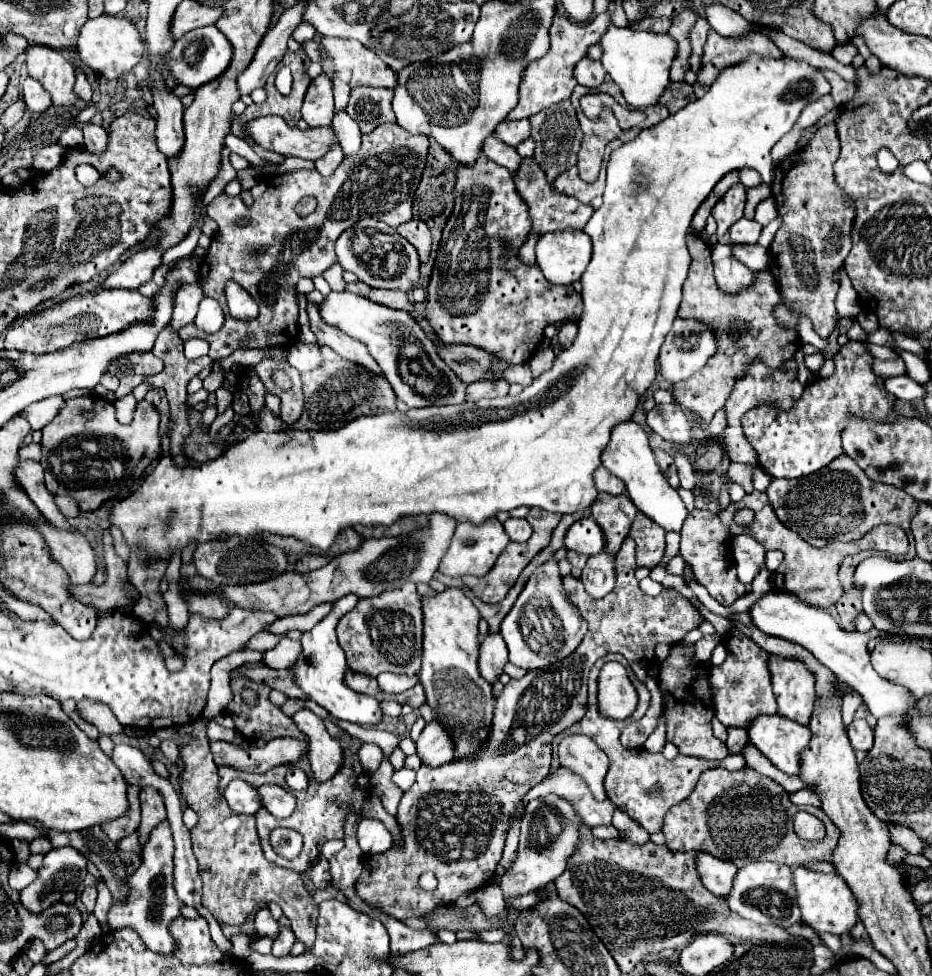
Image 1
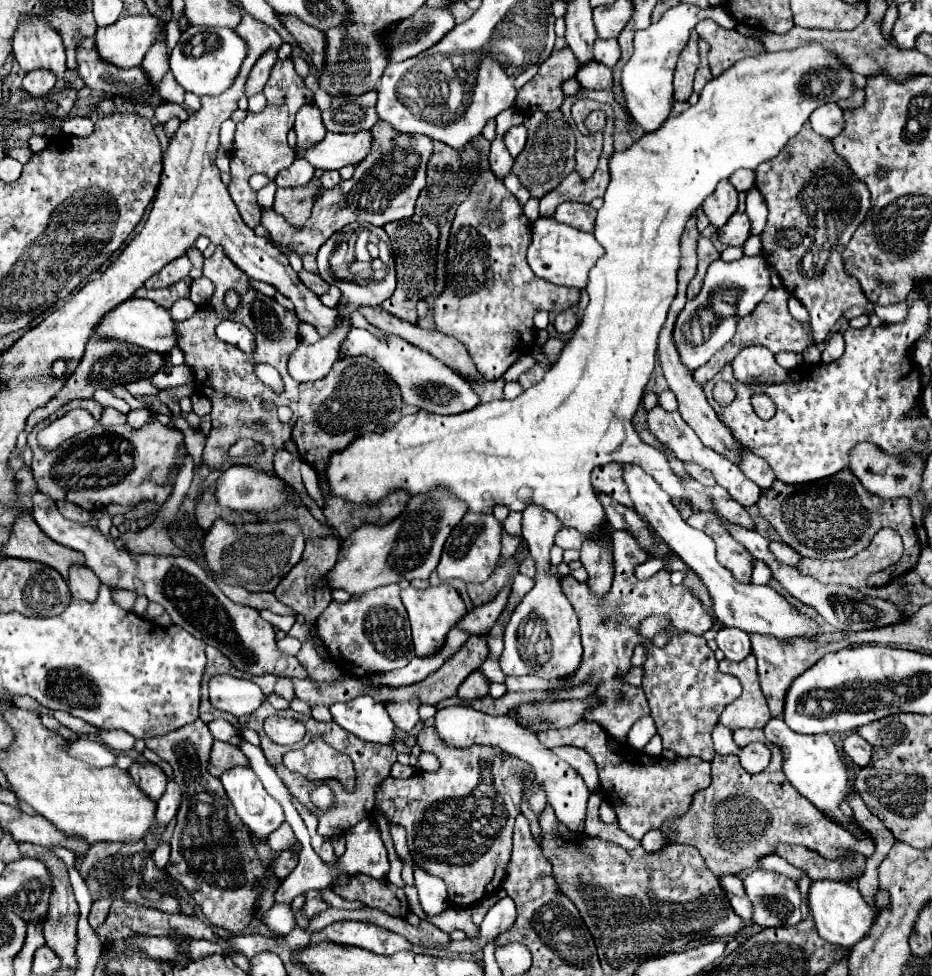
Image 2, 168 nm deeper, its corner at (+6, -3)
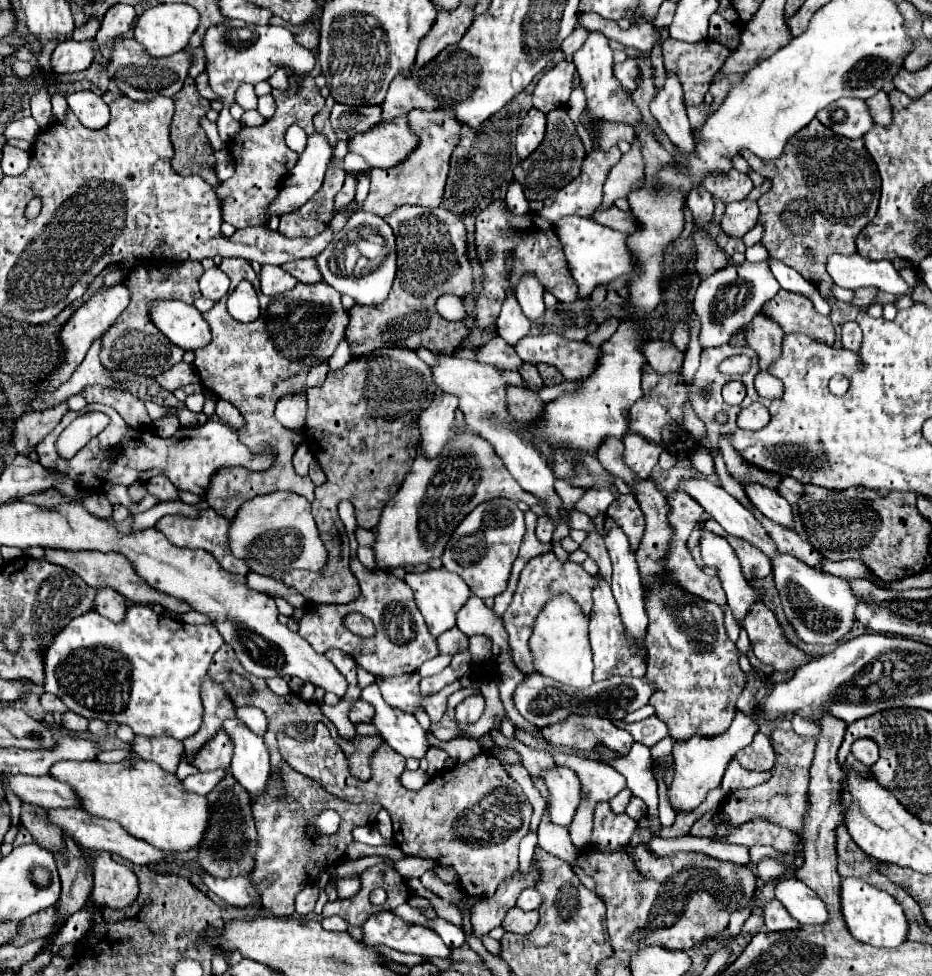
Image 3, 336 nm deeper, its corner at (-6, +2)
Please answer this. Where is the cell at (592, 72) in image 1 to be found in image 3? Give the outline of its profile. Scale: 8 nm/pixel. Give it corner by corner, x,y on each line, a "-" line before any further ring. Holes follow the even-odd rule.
628,58
622,64
614,64
614,74
620,80
620,84
624,84
630,92
636,90
638,78
640,78
640,68
638,68
638,62
636,60

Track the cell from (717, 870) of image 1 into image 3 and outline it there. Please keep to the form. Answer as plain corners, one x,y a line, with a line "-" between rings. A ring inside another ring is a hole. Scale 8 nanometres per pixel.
772,900
772,902
764,904
762,914
764,914
764,920
766,920
766,928
772,930
772,932
798,930
800,928
800,922
796,922
778,900

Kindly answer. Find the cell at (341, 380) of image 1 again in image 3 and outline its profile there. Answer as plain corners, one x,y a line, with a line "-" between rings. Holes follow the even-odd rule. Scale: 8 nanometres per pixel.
390,348
356,358
342,370
328,372
322,386
308,390
308,446
328,476
328,482
316,488
312,515
320,538
328,548
330,564
324,574
290,570
282,576
282,582
296,588
308,602
348,604
360,596
358,580
348,566
350,548
338,515
338,502
350,500
354,504
358,526
376,528
380,506
386,506
392,494
396,494
412,466
418,446
414,420
432,404
434,392
436,384
430,366
426,366
416,352
404,348
-
380,420
388,424
388,430
380,432

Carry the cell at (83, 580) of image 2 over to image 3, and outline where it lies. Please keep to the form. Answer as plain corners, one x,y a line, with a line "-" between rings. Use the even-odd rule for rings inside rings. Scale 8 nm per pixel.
98,590
96,608
104,618
112,622
122,622
126,616
126,600
112,590

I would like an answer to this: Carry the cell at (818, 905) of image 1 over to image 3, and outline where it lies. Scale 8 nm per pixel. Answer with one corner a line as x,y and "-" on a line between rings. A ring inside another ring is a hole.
844,878
842,880
842,914
848,924
852,936
870,946
882,948
896,948
906,942
908,936
908,918
904,908
892,898
888,892
882,892
860,878

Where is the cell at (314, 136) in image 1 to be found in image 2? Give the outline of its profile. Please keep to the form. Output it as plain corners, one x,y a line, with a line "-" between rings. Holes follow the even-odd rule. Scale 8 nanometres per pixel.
370,131
362,133
326,133
326,137
306,149
296,149
296,155
306,159
316,169
342,169
348,163
360,163
368,155

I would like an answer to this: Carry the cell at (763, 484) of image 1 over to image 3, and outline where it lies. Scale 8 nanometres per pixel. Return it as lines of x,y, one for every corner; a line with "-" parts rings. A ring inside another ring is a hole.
744,486
748,498
752,500
752,504
772,522
792,530
794,528
794,512
792,506
780,496
780,494
772,494
772,490
768,490
766,486

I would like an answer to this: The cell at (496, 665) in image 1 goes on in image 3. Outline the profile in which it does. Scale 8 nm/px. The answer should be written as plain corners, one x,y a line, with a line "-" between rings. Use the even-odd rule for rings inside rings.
468,696
456,708
456,724
472,724
484,712
484,696

